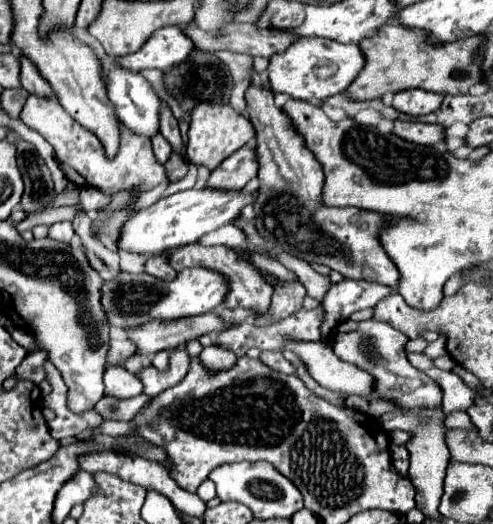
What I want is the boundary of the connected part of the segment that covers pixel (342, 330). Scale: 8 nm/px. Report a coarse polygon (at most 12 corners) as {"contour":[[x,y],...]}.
{"contour":[[343,321],[335,355],[367,369],[407,409],[439,407],[441,387],[413,367],[403,333]]}

